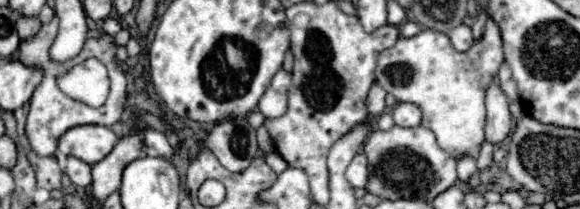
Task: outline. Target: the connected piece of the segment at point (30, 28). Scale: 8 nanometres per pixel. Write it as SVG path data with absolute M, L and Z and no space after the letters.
M20 17L16 21L16 31L18 31L18 37L20 41L30 41L36 37L36 33L40 31L40 21L38 17Z

